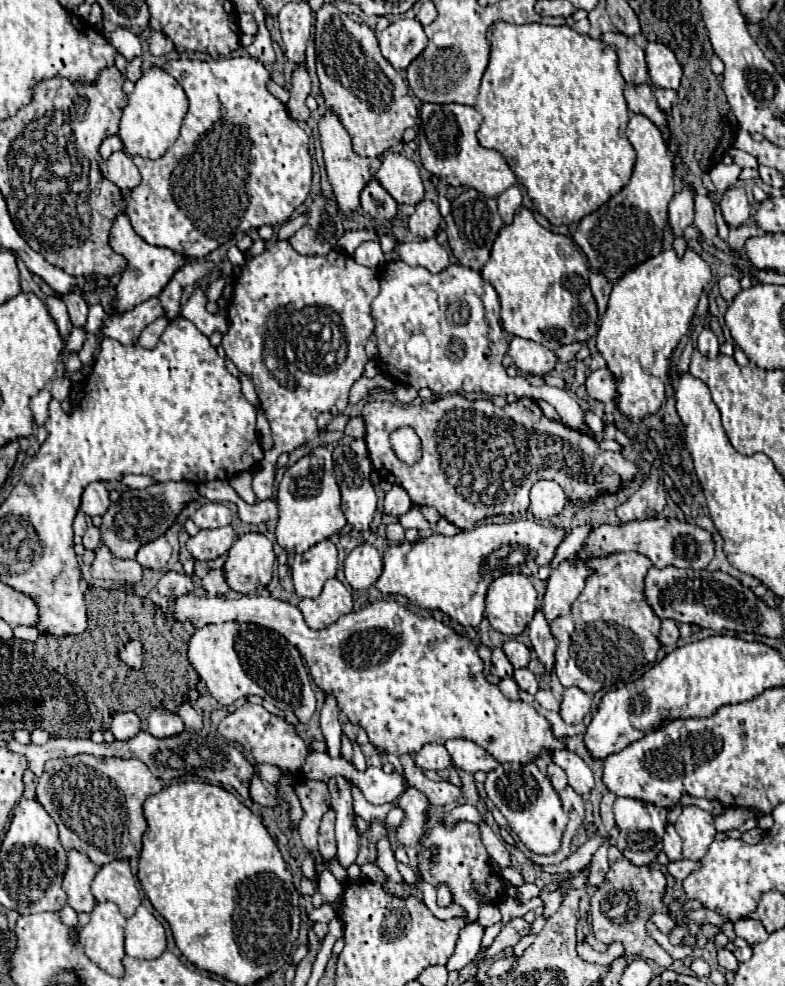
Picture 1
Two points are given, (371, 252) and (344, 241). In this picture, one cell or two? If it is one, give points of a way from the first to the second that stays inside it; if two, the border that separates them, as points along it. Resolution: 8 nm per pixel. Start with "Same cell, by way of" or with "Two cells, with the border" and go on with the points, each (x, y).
Two cells, with the border (352, 255), (354, 254), (354, 249), (357, 249), (363, 242), (373, 241), (380, 243)

